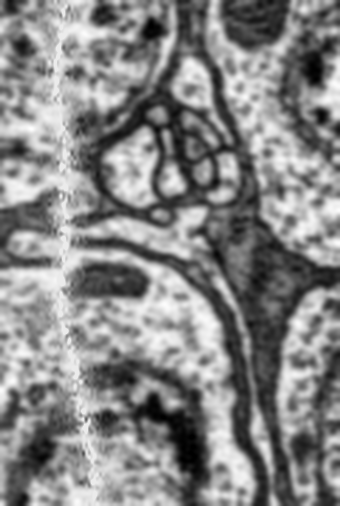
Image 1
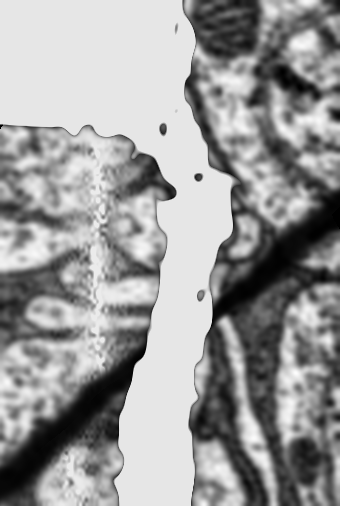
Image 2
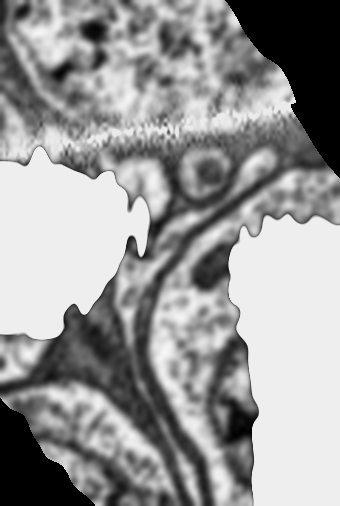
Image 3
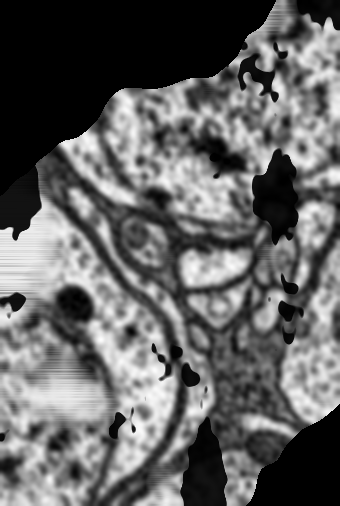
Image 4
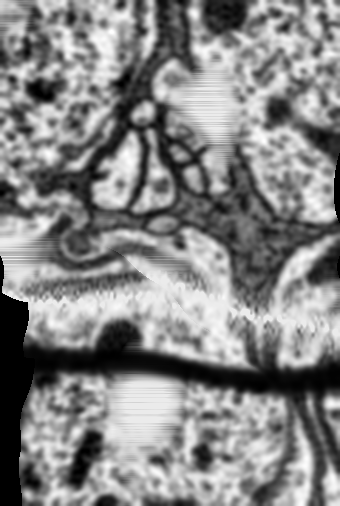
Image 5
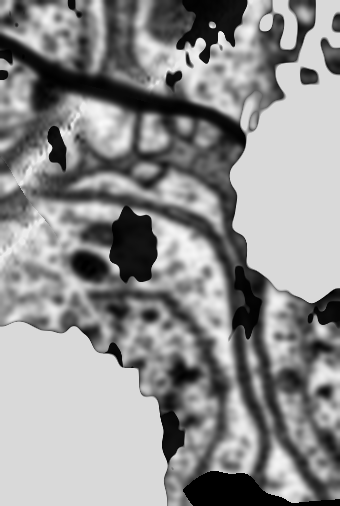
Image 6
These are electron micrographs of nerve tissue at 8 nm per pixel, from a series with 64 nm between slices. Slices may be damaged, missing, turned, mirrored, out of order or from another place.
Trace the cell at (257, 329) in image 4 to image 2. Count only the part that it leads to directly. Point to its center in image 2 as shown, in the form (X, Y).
(250, 228)

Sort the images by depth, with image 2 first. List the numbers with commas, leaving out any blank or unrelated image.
2, 1, 3, 6, 5, 4

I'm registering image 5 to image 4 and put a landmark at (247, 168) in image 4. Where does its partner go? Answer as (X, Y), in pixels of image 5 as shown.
(67, 79)

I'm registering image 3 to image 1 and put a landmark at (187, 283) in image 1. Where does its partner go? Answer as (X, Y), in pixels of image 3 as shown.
(163, 306)

